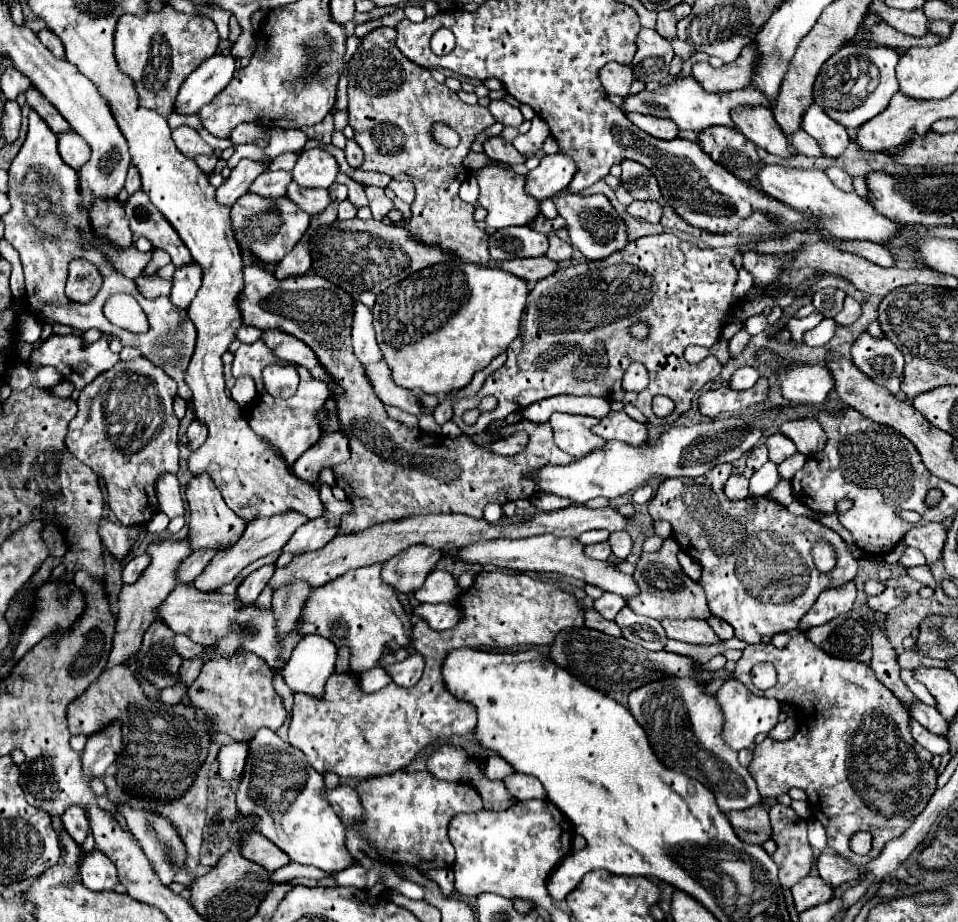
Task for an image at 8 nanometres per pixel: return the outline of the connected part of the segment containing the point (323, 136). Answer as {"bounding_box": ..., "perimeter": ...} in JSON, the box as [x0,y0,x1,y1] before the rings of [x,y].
{"bounding_box":[301,114,333,144],"perimeter":[[[333,114],[325,116],[323,122],[319,122],[317,126],[311,126],[311,128],[301,128],[303,132],[309,134],[311,140],[321,140],[325,144],[331,142],[331,134],[333,134]]]}

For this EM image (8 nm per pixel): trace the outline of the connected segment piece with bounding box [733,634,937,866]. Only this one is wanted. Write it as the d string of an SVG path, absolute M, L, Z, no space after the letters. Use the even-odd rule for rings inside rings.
M805 634L793 636L787 648L779 650L773 644L755 644L743 650L743 656L737 662L733 676L743 682L753 694L767 698L779 698L791 706L795 706L795 716L799 722L799 730L793 738L785 742L777 742L765 738L753 750L751 776L757 776L757 788L761 796L777 798L779 794L791 788L801 788L807 792L813 816L827 830L827 844L833 852L847 858L851 864L865 866L873 856L881 852L881 846L889 838L897 838L909 822L925 808L925 802L935 792L937 772L931 764L933 754L919 746L909 730L909 710L901 704L893 692L875 678L875 672L869 664L857 660L841 660L825 654L821 648L807 642ZM759 662L773 662L777 670L777 684L771 690L759 690L753 686L749 672ZM857 830L869 830L873 834L873 848L867 856L853 854L849 850L849 838Z

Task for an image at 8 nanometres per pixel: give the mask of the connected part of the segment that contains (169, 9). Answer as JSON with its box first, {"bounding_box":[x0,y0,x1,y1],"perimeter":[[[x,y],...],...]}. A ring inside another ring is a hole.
{"bounding_box":[115,6,217,118],"perimeter":[[[165,6],[161,12],[145,16],[121,16],[115,34],[115,56],[121,70],[133,78],[141,106],[167,118],[173,112],[173,98],[177,98],[179,86],[203,60],[217,52],[217,44],[217,28],[207,16],[183,14],[173,6]]]}

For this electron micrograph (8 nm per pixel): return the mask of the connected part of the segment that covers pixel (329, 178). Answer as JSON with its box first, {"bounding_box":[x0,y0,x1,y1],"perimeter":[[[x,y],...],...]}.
{"bounding_box":[291,148,339,188],"perimeter":[[[313,148],[305,150],[299,156],[291,176],[293,182],[297,182],[303,188],[329,188],[335,182],[337,172],[339,166],[335,158],[321,148]]]}

